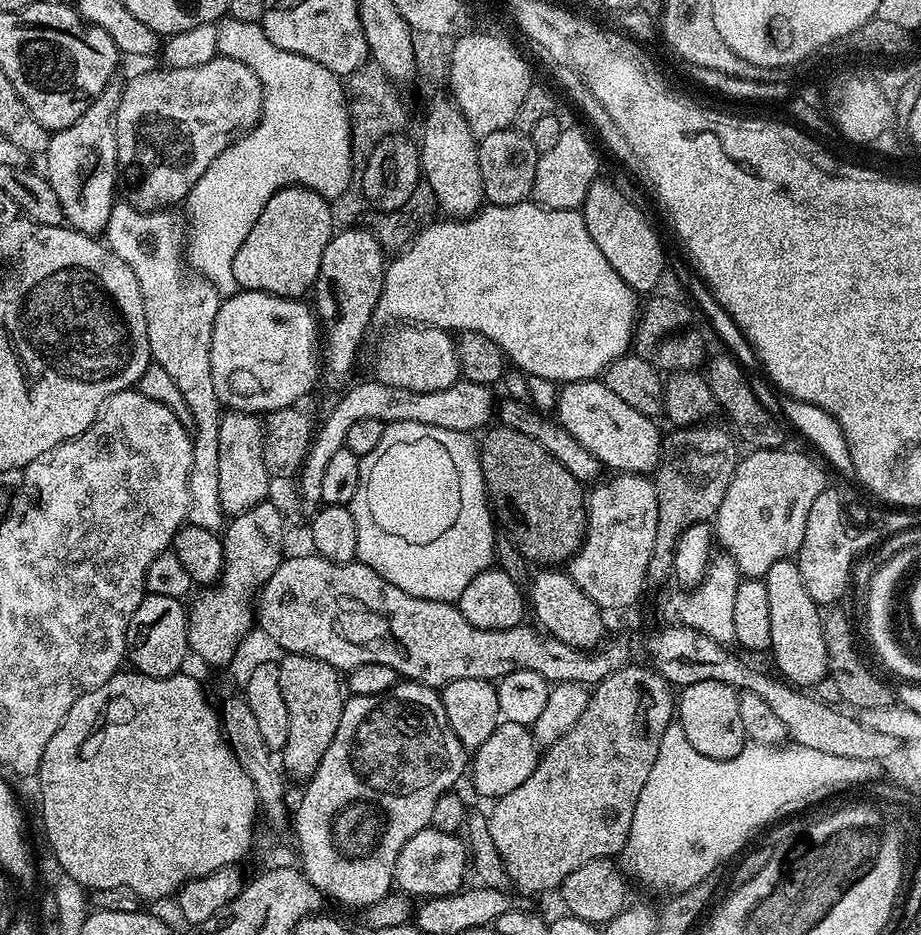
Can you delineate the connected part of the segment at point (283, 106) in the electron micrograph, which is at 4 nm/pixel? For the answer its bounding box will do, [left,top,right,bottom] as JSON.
[186,15,354,298]

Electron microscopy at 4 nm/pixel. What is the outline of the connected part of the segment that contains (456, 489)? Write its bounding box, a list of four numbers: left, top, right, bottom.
[350,422,498,601]

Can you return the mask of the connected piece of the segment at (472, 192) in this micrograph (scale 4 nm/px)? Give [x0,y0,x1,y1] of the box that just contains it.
[418,95,485,218]

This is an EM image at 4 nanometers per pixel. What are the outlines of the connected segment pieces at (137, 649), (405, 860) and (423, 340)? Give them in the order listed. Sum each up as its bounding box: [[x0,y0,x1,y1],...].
[[126,595,190,678],[394,826,470,898],[375,326,461,392]]

